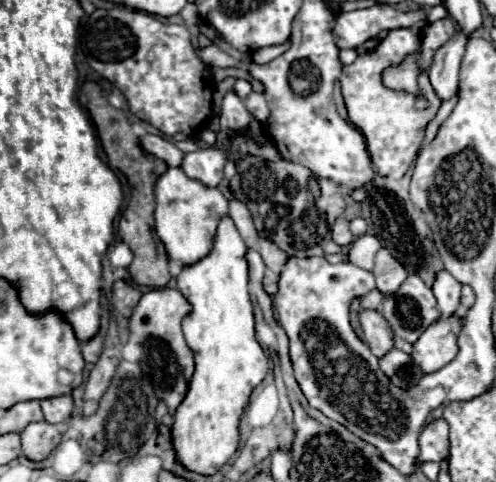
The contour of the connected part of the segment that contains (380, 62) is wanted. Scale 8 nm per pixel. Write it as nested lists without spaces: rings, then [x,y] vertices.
[[[398,28],[390,30],[388,36],[370,52],[360,54],[354,64],[342,68],[342,96],[348,108],[348,118],[356,128],[364,134],[368,154],[372,158],[372,164],[376,166],[380,176],[392,176],[392,178],[402,178],[410,164],[414,162],[420,144],[426,136],[426,126],[428,122],[434,120],[442,100],[434,94],[434,88],[430,86],[428,74],[420,72],[420,90],[422,94],[430,100],[430,108],[426,110],[416,110],[414,108],[414,96],[404,92],[404,90],[390,90],[382,82],[382,72],[388,66],[402,64],[408,56],[418,54],[420,50],[420,38],[412,34],[408,28]]]

